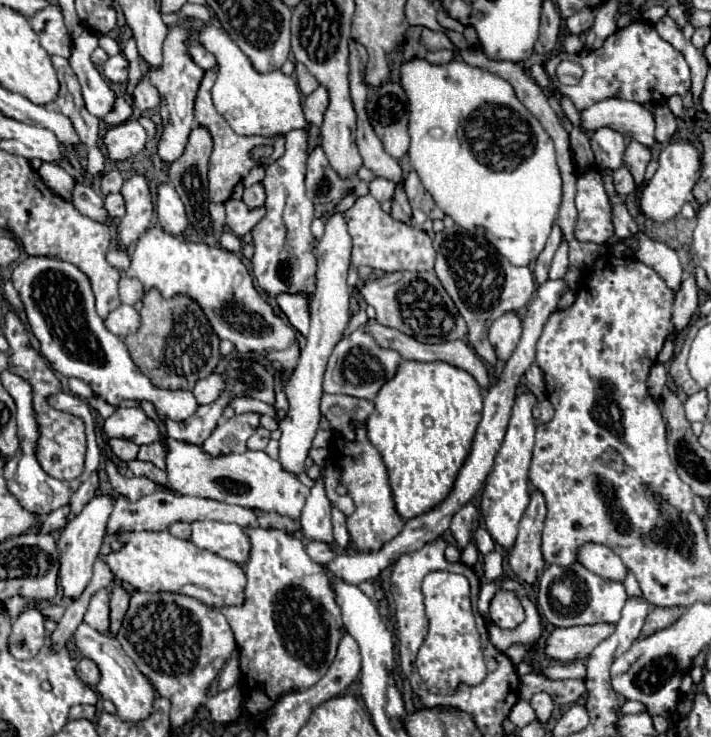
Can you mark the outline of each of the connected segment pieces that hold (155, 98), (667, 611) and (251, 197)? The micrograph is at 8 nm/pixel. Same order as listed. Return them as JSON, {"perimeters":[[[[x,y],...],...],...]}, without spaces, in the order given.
{"perimeters":[[[[143,78],[135,90],[133,90],[133,106],[139,110],[153,110],[159,106],[159,94],[157,88],[149,82],[149,78]]],[[[653,606],[645,618],[641,638],[647,638],[649,634],[663,630],[665,626],[671,626],[681,616],[681,612],[683,612],[683,608],[657,608],[657,606]]],[[[253,184],[249,186],[245,192],[243,192],[243,202],[249,206],[249,208],[259,208],[265,204],[265,190],[261,184]]]]}

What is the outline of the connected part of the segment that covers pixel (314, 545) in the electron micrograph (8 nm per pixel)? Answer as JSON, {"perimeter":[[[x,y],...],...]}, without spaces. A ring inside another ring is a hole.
{"perimeter":[[[309,542],[305,552],[309,554],[311,560],[315,560],[317,564],[327,564],[335,558],[335,550],[323,542]]]}

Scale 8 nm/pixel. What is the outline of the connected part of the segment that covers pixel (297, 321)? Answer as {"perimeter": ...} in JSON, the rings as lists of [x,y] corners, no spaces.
{"perimeter":[[[279,294],[277,306],[301,336],[309,334],[309,302],[305,294]]]}

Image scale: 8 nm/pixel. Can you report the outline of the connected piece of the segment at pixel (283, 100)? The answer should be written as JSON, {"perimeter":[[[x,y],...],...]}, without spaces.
{"perimeter":[[[203,24],[191,30],[191,38],[217,58],[219,72],[211,96],[217,112],[227,120],[235,134],[269,138],[277,134],[285,136],[291,130],[309,130],[309,122],[303,116],[301,92],[291,76],[285,76],[281,70],[271,70],[265,74],[257,72],[251,60],[217,24]]]}

